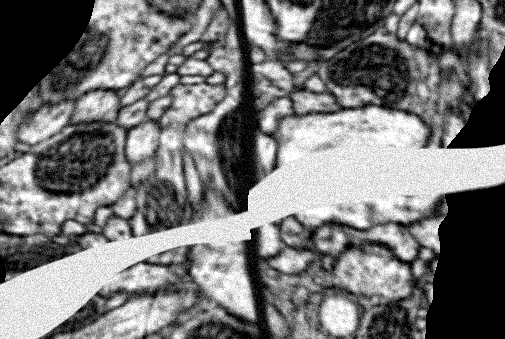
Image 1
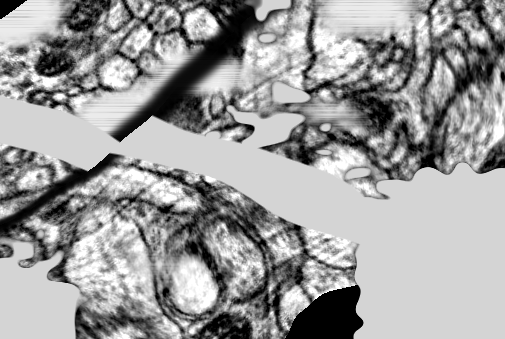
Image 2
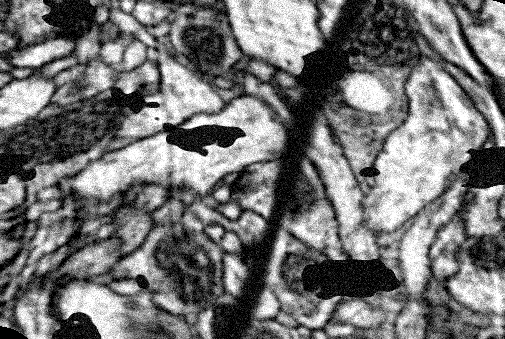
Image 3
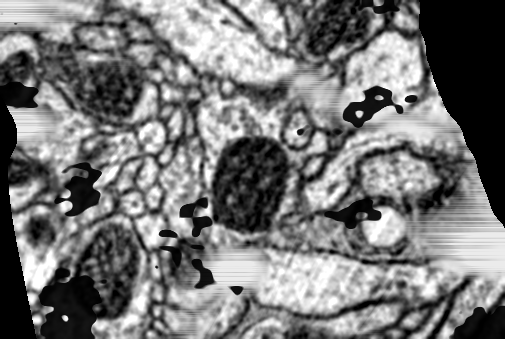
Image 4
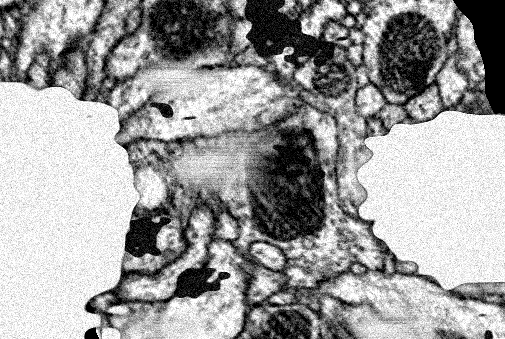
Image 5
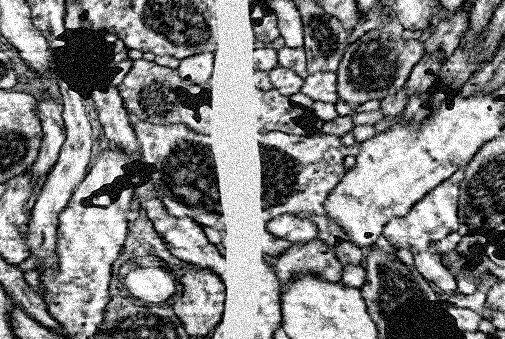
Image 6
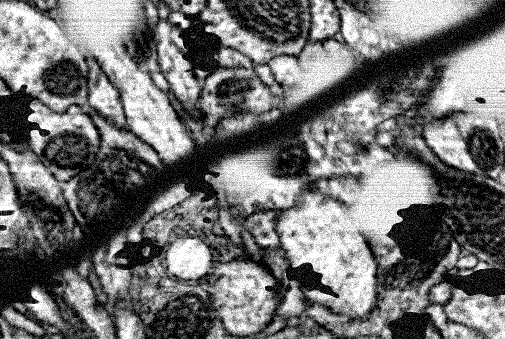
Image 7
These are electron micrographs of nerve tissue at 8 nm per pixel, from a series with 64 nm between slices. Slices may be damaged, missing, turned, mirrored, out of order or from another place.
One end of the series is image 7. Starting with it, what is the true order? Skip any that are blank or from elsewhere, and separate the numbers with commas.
7, 1, 5, 4, 6, 3, 2

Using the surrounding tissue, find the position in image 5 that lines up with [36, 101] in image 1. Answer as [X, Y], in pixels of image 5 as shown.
[477, 77]

